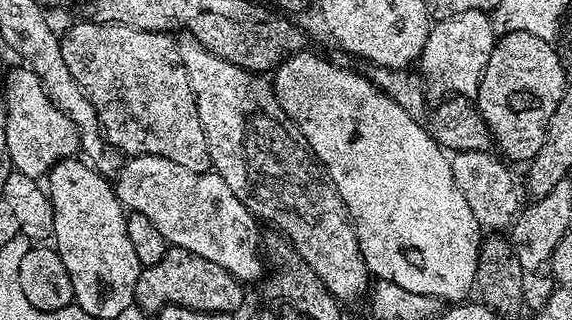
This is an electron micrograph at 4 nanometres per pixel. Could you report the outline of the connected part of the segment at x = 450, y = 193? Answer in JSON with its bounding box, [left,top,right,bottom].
[273,51,481,303]

